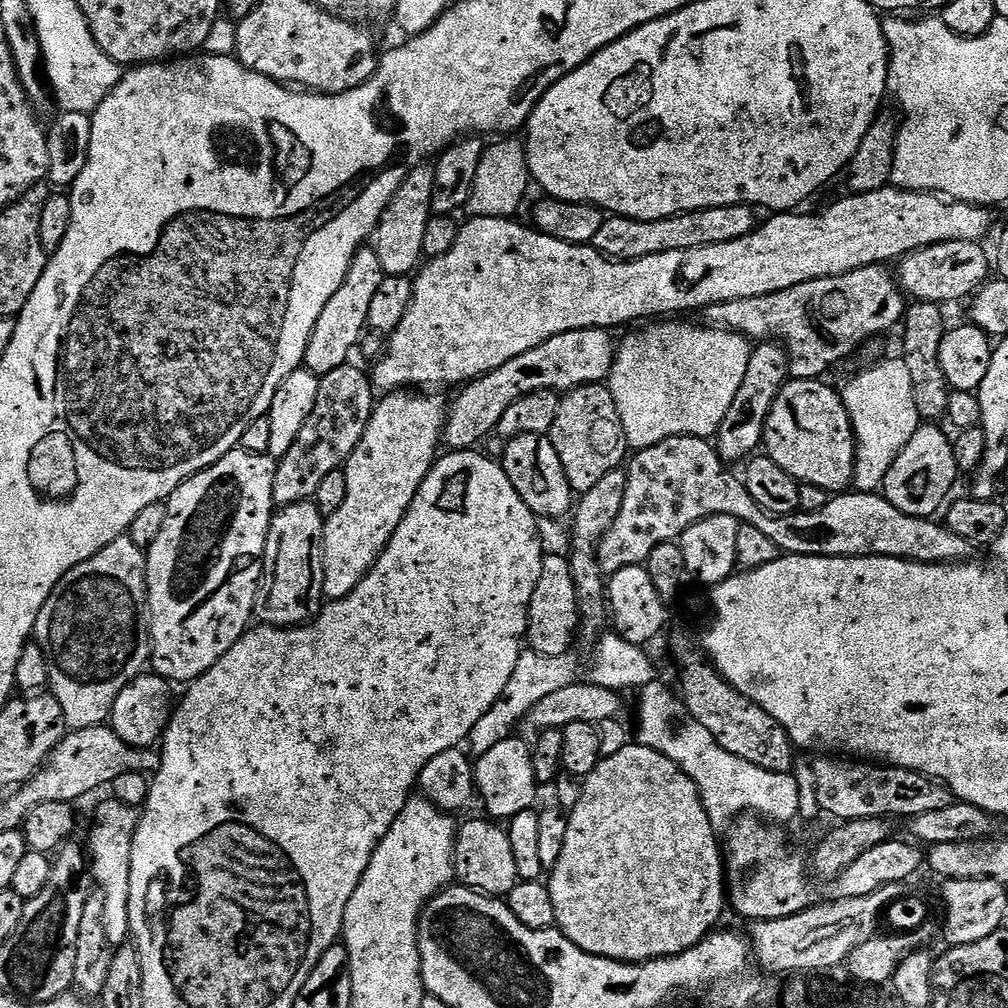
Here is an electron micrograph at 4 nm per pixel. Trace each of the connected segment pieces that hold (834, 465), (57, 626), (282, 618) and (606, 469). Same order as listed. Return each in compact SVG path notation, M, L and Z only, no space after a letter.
M789 379L770 406L762 448L800 484L839 494L849 491L856 479L856 432L843 395L824 383L828 382Z
M126 534L122 535L114 542L110 542L110 546L98 550L98 554L94 554L94 558L86 558L86 562L74 566L67 572L62 578L62 582L58 582L58 586L54 586L50 598L46 598L46 602L38 614L34 643L44 651L44 656L48 660L48 688L50 689L50 694L58 704L62 706L62 714L66 718L69 729L101 727L101 725L109 719L114 702L118 699L118 694L120 694L123 688L131 683L136 676L139 676L149 667L150 657L152 655L152 634L150 631L150 617L148 615L147 569L148 557L145 549L134 546L134 542L131 538Z
M303 500L297 504L288 504L281 507L279 511L272 517L272 525L268 531L266 538L266 546L264 547L264 574L260 582L260 590L262 593L262 602L257 603L254 613L255 619L261 625L269 628L299 628L302 624L310 624L316 619L316 615L320 612L322 601L325 599L324 594L324 522L326 517L321 514L319 506L312 500Z
M604 382L573 388L560 396L550 439L576 494L588 492L601 478L606 478L606 474L617 471L630 453L622 418L618 418L618 406L614 406L612 391Z

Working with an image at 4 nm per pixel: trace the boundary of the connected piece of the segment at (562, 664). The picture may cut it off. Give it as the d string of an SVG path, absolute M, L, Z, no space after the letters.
M531 650L521 651L518 666L514 666L514 674L510 674L510 682L506 682L506 690L502 690L498 702L494 702L494 706L490 706L490 710L486 710L478 722L474 722L474 730L470 730L466 741L467 751L473 757L478 757L489 752L493 746L498 746L498 742L513 739L515 732L512 731L515 730L516 723L519 720L521 723L528 712L534 710L542 698L546 698L546 694L554 694L557 690L562 690L562 686L570 686L577 683L577 680L576 664L572 658L547 656Z

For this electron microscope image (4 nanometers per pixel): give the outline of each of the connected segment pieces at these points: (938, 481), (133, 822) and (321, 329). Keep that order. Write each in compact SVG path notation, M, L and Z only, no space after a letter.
M921 423L916 433L890 466L882 485L882 495L890 502L890 506L898 506L902 514L935 517L936 511L945 507L946 501L953 495L952 487L956 484L958 469L956 455L952 449L953 441L948 440L946 433L935 423Z
M114 798L96 812L96 825L86 839L86 852L90 857L90 876L96 879L98 895L104 899L104 925L106 938L113 946L120 946L129 939L130 926L130 868L132 843L138 834L137 809L126 806Z
M365 246L357 250L350 262L350 270L334 298L326 302L326 310L318 314L318 322L310 334L310 342L306 346L303 367L315 376L330 374L330 370L338 370L338 366L349 363L352 351L356 352L362 337L368 328L370 302L374 294L382 286L385 278L382 262L378 262L375 247Z

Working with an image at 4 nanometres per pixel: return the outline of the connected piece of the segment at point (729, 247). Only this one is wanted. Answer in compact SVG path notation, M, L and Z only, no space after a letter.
M889 186L877 192L861 192L859 194L848 194L845 200L840 200L837 204L829 206L825 212L818 216L796 216L800 214L772 214L769 220L761 223L746 238L738 238L734 242L722 242L718 246L702 246L694 250L670 250L666 254L650 254L646 258L621 262L603 256L597 248L586 244L571 244L570 242L558 242L558 238L550 238L546 234L537 232L535 227L527 223L515 224L515 219L503 216L502 218L490 218L489 216L472 216L468 221L460 224L458 238L454 238L454 246L445 256L432 258L427 261L415 273L412 301L409 309L406 310L398 328L387 337L386 347L382 355L375 361L376 369L371 369L370 379L373 389L380 394L391 394L401 390L440 390L447 384L463 386L480 376L485 376L487 372L498 370L506 362L518 358L518 354L526 354L526 350L534 350L534 346L542 346L550 338L558 334L566 334L570 330L582 330L583 328L606 328L616 330L619 324L632 324L635 320L652 322L657 318L672 318L675 312L696 312L699 313L705 308L714 306L718 302L734 302L738 298L754 298L755 296L765 296L774 294L782 290L790 290L802 282L810 282L818 278L830 278L831 276L841 276L847 272L853 272L859 268L865 268L871 264L887 265L888 260L899 261L910 252L917 252L920 248L925 248L931 244L941 244L942 242L980 242L984 235L992 228L992 216L987 207L978 204L964 204L961 200L951 198L941 198L939 195L930 192L910 192L903 188Z

